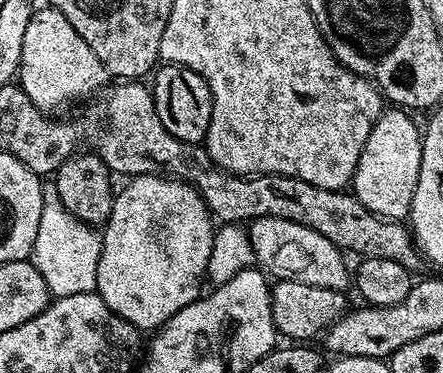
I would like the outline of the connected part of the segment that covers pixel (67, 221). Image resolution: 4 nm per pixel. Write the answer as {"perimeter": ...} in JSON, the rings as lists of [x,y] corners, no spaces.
{"perimeter":[[[54,188],[43,191],[41,224],[37,228],[37,240],[33,251],[33,263],[44,277],[50,293],[55,298],[68,298],[89,294],[97,284],[97,264],[103,243],[100,235],[84,222],[77,221],[61,204]]]}

